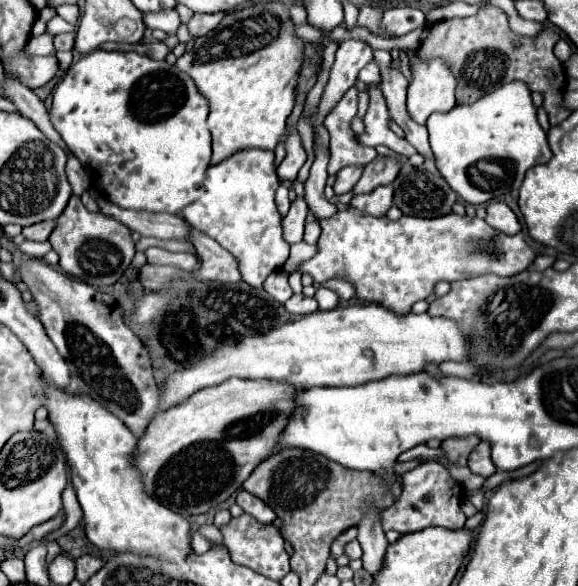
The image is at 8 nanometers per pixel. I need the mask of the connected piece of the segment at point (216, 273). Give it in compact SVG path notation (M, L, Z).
M193 228L191 242L201 256L201 270L197 278L201 280L217 280L217 282L239 282L239 262L231 252L227 252L223 246L219 246L213 238L209 238L203 232L197 232Z

